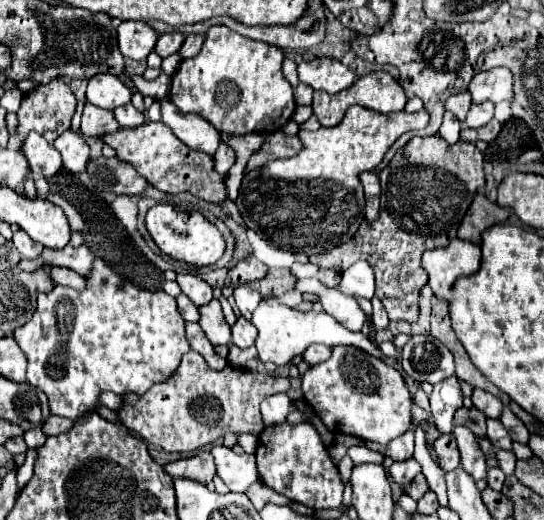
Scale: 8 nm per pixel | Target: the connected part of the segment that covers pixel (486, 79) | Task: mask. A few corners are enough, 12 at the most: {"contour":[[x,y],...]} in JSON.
{"contour":[[507,67],[477,73],[469,83],[473,103],[513,99]]}

